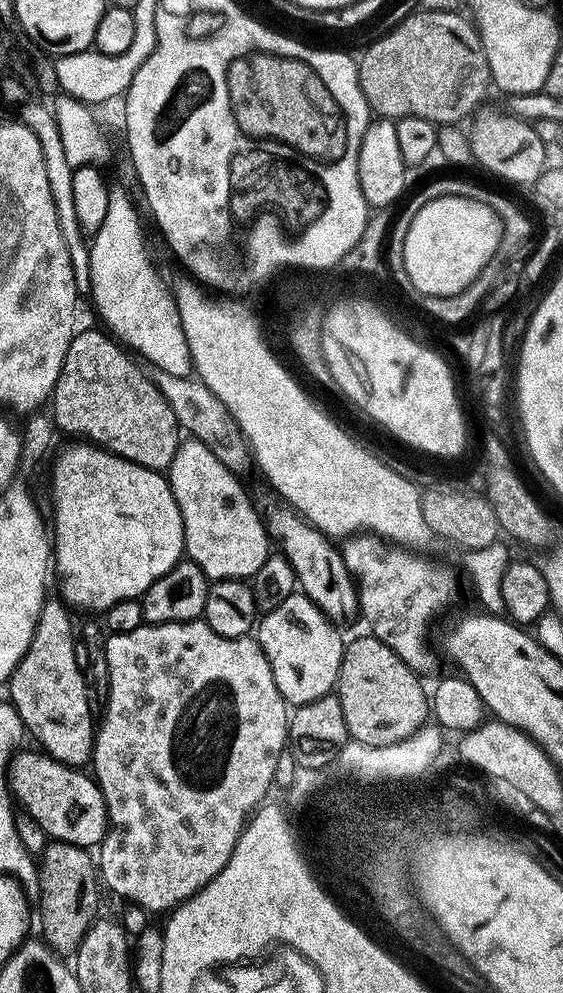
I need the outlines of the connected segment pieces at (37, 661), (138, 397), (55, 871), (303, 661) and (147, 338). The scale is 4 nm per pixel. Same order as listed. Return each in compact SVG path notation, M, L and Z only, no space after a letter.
M45 599L34 638L22 662L18 662L7 680L6 690L9 692L10 703L21 716L27 735L32 735L43 751L63 764L84 766L89 763L92 755L96 728L87 702L84 668L79 666L75 657L78 636L74 626L72 630L73 613L63 599L55 599Z
M84 330L73 335L50 397L50 415L57 429L72 435L72 438L80 437L143 468L165 471L180 444L180 437L177 436L180 432L173 411L154 384L139 373L136 360L105 331L102 332Z
M52 840L39 859L38 871L41 882L38 907L41 908L40 920L44 923L42 939L58 953L75 953L86 930L90 930L92 921L98 916L96 907L100 904L102 888L98 883L97 861L87 848Z
M300 590L292 592L275 610L259 617L254 639L270 662L274 686L278 686L278 694L282 694L285 704L297 706L314 702L335 689L346 647L340 632L323 610Z
M111 181L108 185L107 198L109 199L109 205L106 206L106 215L102 220L102 224L99 226L98 231L93 233L91 237L89 247L89 295L92 296L94 306L102 318L104 325L109 333L115 337L117 341L120 341L125 347L128 347L131 351L137 352L139 355L146 357L150 362L160 366L162 370L174 374L176 377L189 377L193 371L192 359L187 348L187 343L185 342L184 332L181 330L180 326L180 312L177 309L176 299L171 292L171 289L166 288L161 276L158 274L157 270L152 266L151 260L148 258L146 252L146 246L144 244L144 236L142 234L142 224L138 216L138 212L128 194L127 188L120 182Z

